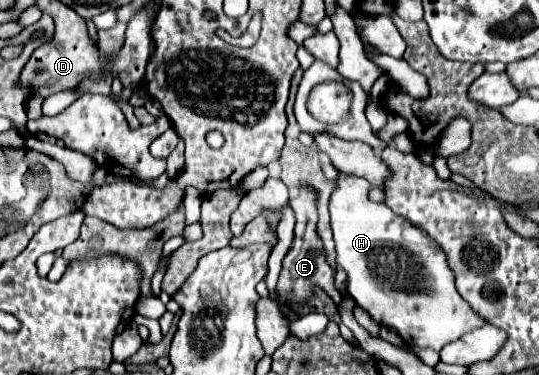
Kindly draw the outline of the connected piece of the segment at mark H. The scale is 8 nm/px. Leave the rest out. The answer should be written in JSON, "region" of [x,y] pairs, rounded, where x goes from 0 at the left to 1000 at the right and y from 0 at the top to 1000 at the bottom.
{"region":[[[627,469],[623,507],[612,528],[612,581],[623,645],[627,709],[646,731],[646,779],[664,816],[672,816],[705,869],[720,869],[738,885],[738,896],[757,923],[801,928],[816,939],[831,912],[850,907],[861,885],[894,875],[902,859],[846,773],[846,736],[831,709],[824,667],[801,635],[787,629],[783,645],[753,645],[746,613],[761,603],[753,581],[731,571],[716,544],[690,539],[683,528],[683,485],[660,469]]]}

